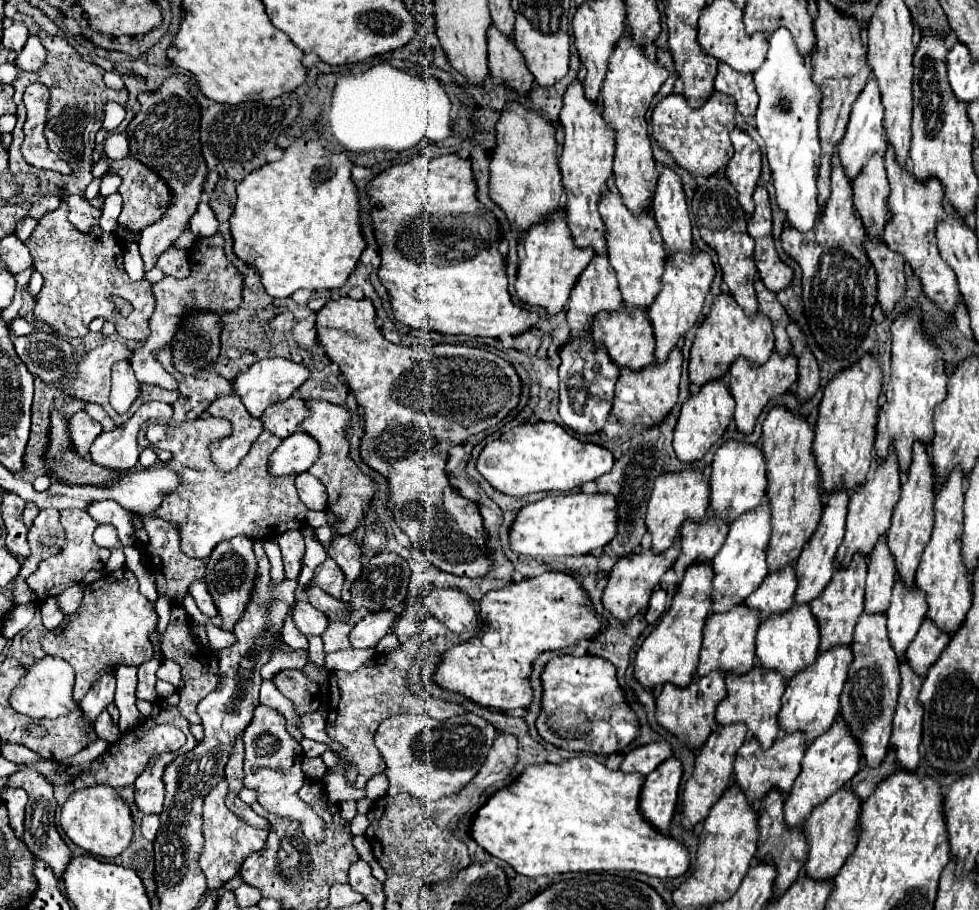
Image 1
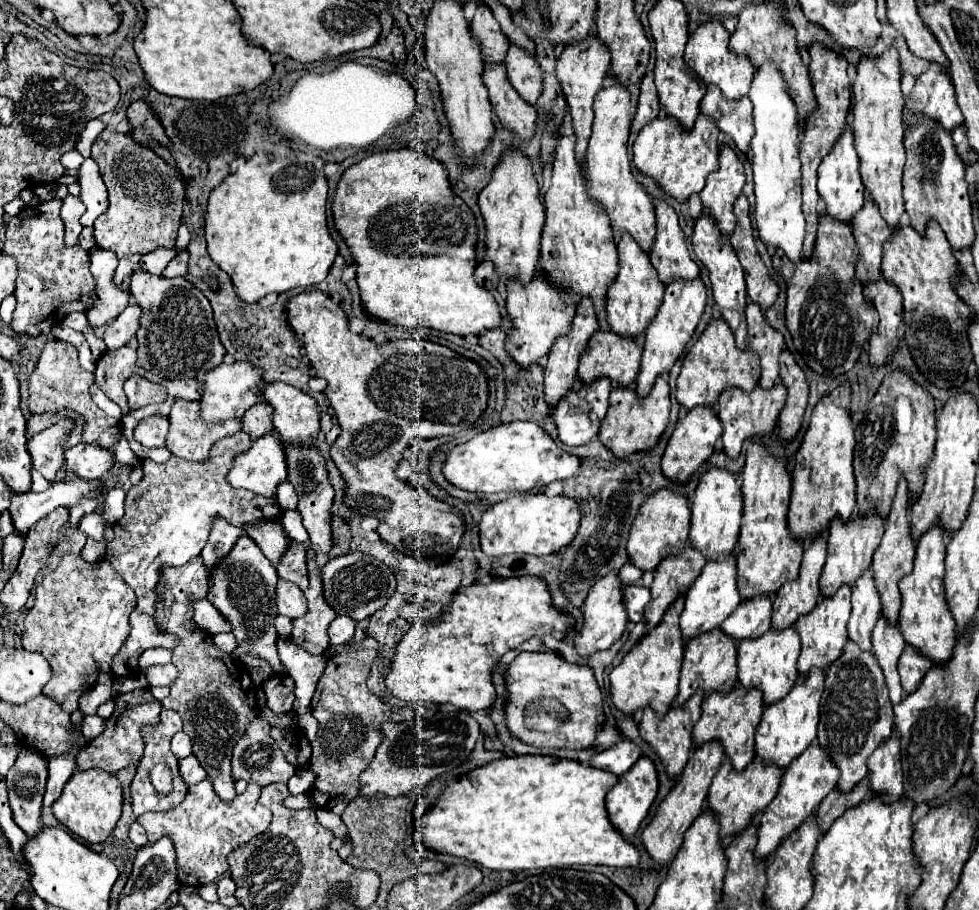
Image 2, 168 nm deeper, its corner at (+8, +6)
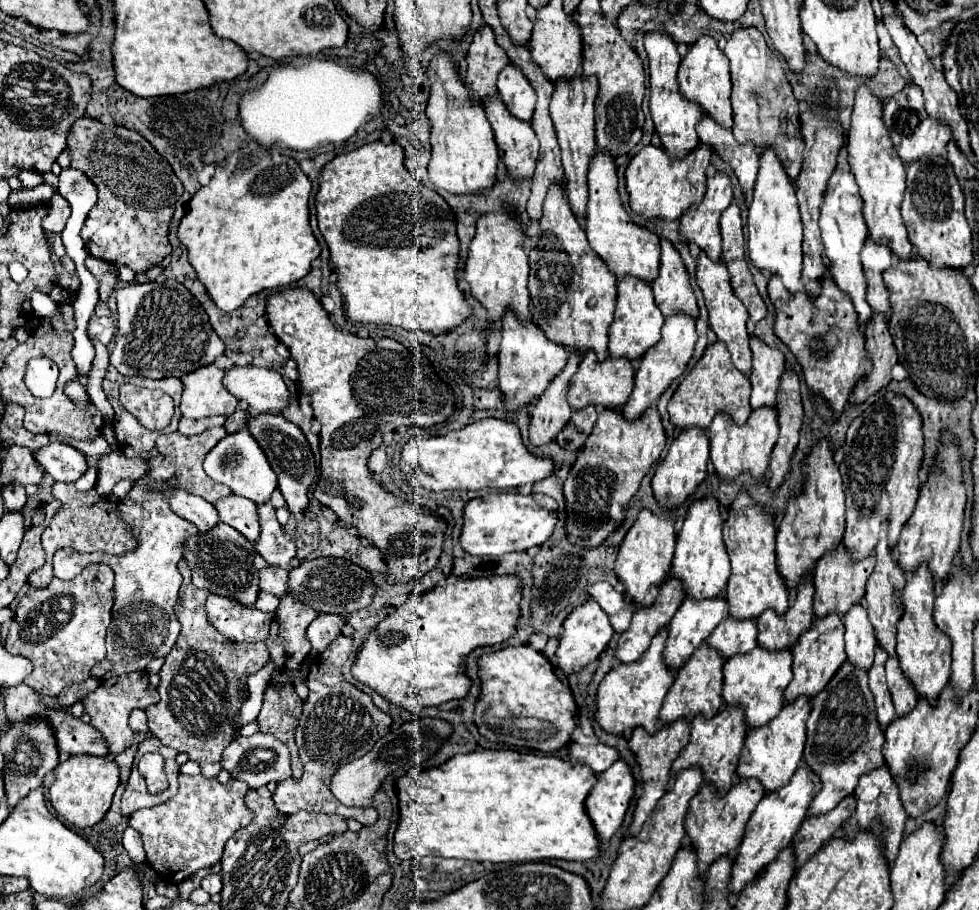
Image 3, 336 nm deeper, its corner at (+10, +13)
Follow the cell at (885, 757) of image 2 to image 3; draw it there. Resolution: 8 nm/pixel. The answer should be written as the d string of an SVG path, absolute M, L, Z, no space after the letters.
M889 766L875 768L875 770L867 772L865 776L861 776L859 784L855 788L855 796L857 796L857 822L859 822L859 828L865 828L865 824L869 824L869 820L873 820L873 816L881 816L881 820L885 820L885 826L889 826L889 836L885 836L885 840L889 840L889 864L893 864L893 860L897 856L897 848L899 848L901 838L903 838L907 812L905 812L905 808L899 800L899 788L897 788L893 776L889 774Z

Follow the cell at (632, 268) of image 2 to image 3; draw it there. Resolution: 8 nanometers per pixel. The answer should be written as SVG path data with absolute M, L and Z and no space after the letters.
M623 276L617 284L617 308L615 308L615 320L609 326L609 354L617 358L641 358L647 348L657 344L661 340L661 326L663 326L663 314L655 302L651 284L637 278L637 276Z

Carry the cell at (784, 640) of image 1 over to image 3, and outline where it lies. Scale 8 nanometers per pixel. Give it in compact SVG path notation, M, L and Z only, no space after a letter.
M763 646L753 648L753 652L741 654L741 656L731 656L725 660L723 666L723 700L727 704L743 704L745 706L745 716L749 726L757 724L767 724L777 712L783 708L785 698L783 692L787 684L791 682L791 648L779 648L779 650L767 650Z

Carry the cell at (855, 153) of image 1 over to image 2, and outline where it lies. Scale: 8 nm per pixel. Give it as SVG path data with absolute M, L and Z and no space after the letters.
M849 125L839 137L839 141L835 143L831 155L827 155L823 163L819 165L819 185L817 187L819 187L819 197L825 203L825 213L831 219L851 225L855 213L859 213L859 209L865 203L865 195L863 195L863 183L859 177L859 157L853 147L853 133Z

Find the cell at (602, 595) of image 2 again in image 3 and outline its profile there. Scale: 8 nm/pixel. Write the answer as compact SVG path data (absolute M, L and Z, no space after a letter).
M587 600L585 604L577 606L565 620L563 624L565 632L559 640L559 648L555 652L557 656L557 668L563 674L573 674L579 672L583 666L587 666L591 660L595 660L609 644L613 638L613 626L609 622L609 616L603 612L603 608L595 600Z

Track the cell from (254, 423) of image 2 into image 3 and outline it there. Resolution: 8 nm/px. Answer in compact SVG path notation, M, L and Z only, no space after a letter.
M239 408L239 410L235 410L235 412L227 418L225 428L227 428L227 432L229 432L229 434L239 432L239 430L247 428L247 420L249 420L249 412L247 412L247 410L243 410L243 408Z

